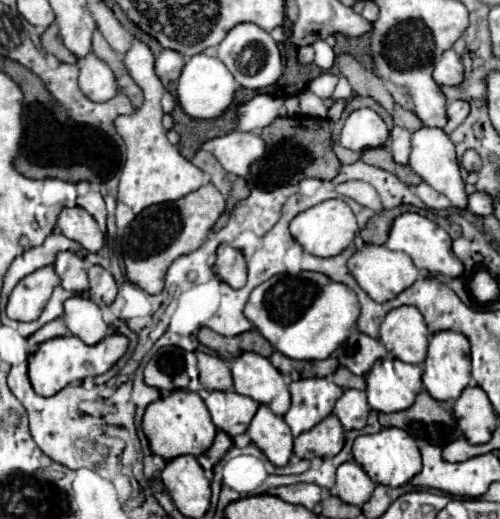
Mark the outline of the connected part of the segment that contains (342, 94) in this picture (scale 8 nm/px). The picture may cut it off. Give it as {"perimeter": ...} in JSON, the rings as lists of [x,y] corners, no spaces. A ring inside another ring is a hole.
{"perimeter":[[[340,76],[340,80],[338,80],[338,86],[336,86],[336,90],[334,90],[334,98],[330,98],[330,100],[326,100],[326,104],[328,106],[332,106],[332,102],[334,100],[348,100],[348,98],[352,98],[352,88],[350,88],[350,84],[348,84],[348,80],[344,78],[344,76]]]}

